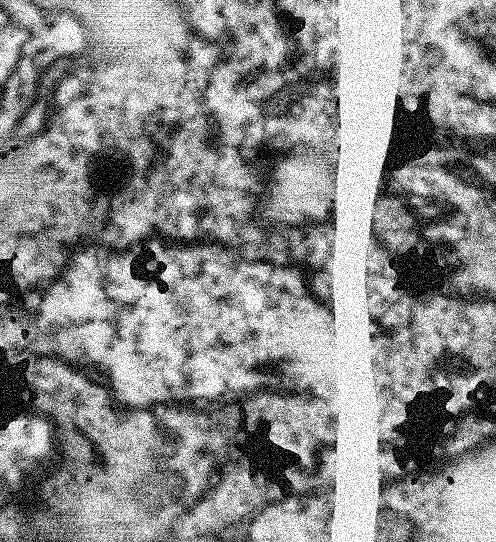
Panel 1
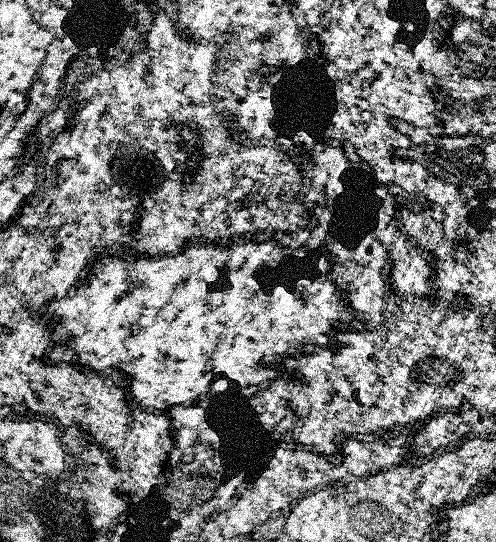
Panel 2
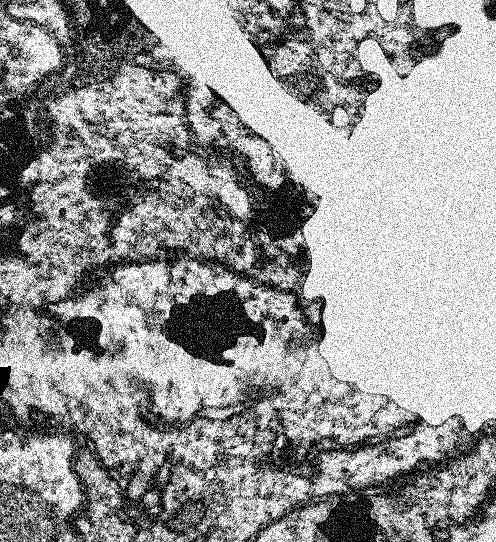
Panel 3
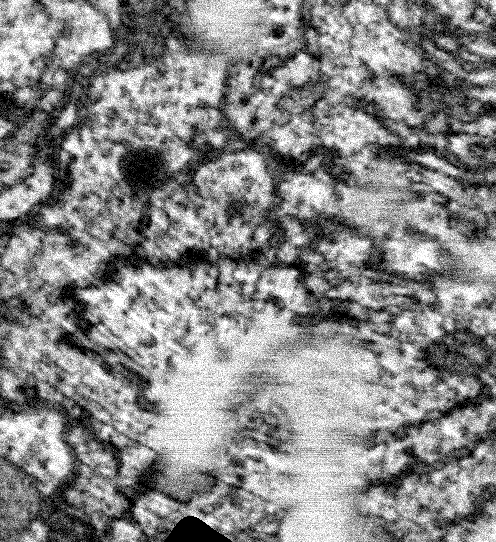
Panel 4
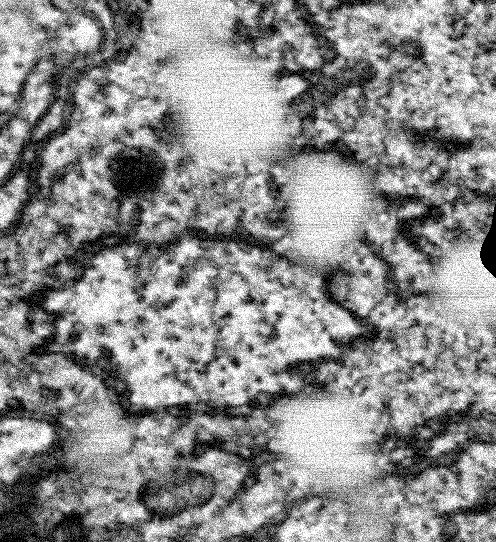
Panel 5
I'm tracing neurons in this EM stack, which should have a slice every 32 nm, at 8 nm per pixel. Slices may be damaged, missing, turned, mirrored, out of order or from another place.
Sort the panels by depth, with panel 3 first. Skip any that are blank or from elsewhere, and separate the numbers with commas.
3, 4, 2, 1, 5

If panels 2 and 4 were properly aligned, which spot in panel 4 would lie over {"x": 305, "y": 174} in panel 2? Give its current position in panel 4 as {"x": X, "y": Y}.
{"x": 283, "y": 185}

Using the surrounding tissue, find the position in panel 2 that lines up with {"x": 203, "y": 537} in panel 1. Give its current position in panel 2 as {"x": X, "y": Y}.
{"x": 239, "y": 537}

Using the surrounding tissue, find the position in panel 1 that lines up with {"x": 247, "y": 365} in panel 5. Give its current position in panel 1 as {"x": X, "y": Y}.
{"x": 224, "y": 365}

